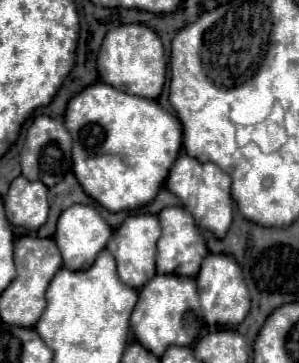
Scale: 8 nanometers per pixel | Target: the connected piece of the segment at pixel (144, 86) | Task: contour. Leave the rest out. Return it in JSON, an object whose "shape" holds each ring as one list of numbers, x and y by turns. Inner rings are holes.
{"shape":[[140,23,120,25,108,31,98,51,98,73,100,81,106,85,112,85,130,95,156,99,162,93,166,81,166,57,160,37,150,27]]}

